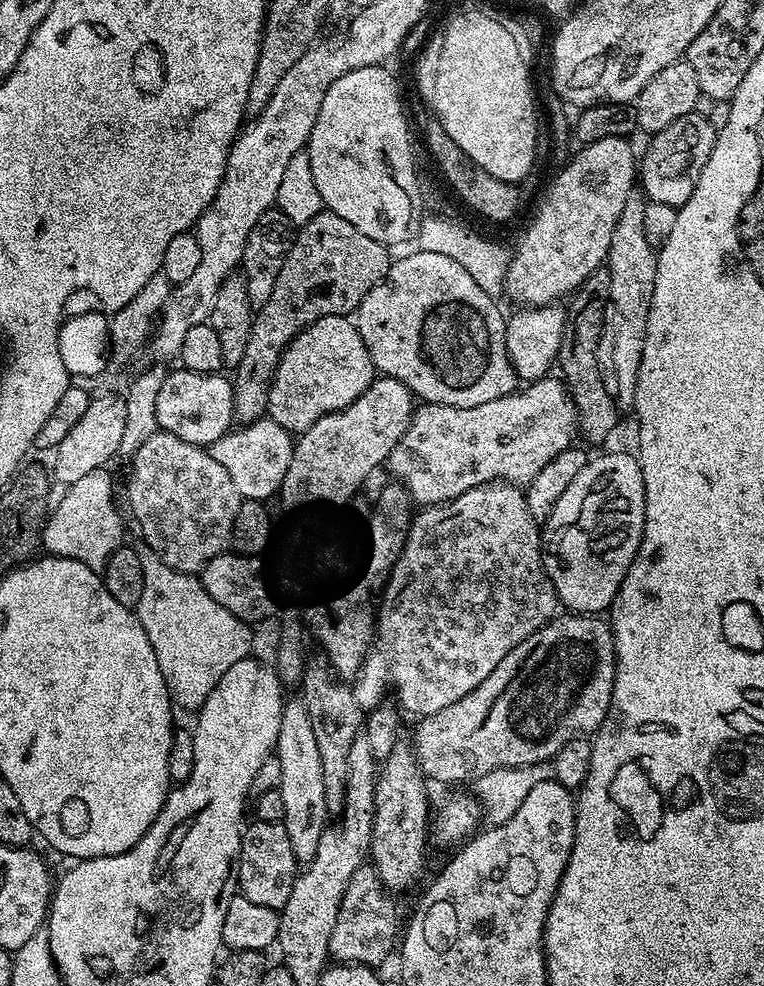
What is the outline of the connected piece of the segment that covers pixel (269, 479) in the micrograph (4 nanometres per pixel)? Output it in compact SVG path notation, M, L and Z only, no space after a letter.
M261 418L229 431L222 438L207 445L207 450L216 462L225 467L241 499L264 502L279 491L292 457L293 443L291 433L278 426L271 418Z

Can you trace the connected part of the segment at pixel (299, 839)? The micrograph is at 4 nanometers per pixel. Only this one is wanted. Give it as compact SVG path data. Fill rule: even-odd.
M288 698L284 701L274 759L280 764L279 789L282 802L286 802L282 823L286 826L286 834L290 834L297 861L306 866L314 854L318 854L318 842L325 828L329 827L330 813L326 806L326 786L322 782L322 758L318 755L318 741L314 738L310 714L303 699Z

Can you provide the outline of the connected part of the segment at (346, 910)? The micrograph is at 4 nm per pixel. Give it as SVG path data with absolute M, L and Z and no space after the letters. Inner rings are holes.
M365 862L360 865L358 870L354 870L354 878L350 878L350 886L346 886L346 894L342 894L342 906L338 910L338 922L334 922L334 934L330 934L330 946L328 947L329 957L333 961L343 962L346 964L365 964L367 968L379 969L380 964L384 964L388 959L393 959L394 953L398 948L398 937L402 932L402 920L400 924L400 908L396 905L397 897L393 893L389 892L387 888L384 887L383 882L378 878L376 873L376 868L370 862Z

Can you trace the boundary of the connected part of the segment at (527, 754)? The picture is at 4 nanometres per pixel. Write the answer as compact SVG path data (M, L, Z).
M560 614L544 628L539 628L530 640L522 642L466 698L454 702L454 706L446 706L446 710L438 710L438 714L425 716L419 721L416 728L416 760L420 763L420 768L432 780L437 780L440 784L460 784L463 780L475 782L480 777L490 774L499 768L521 768L531 764L546 764L555 758L562 746L566 746L570 741L583 737L585 734L595 734L608 716L608 711L612 705L612 695L614 694L614 680L616 678L616 643L612 633L611 623L607 619L596 614Z

